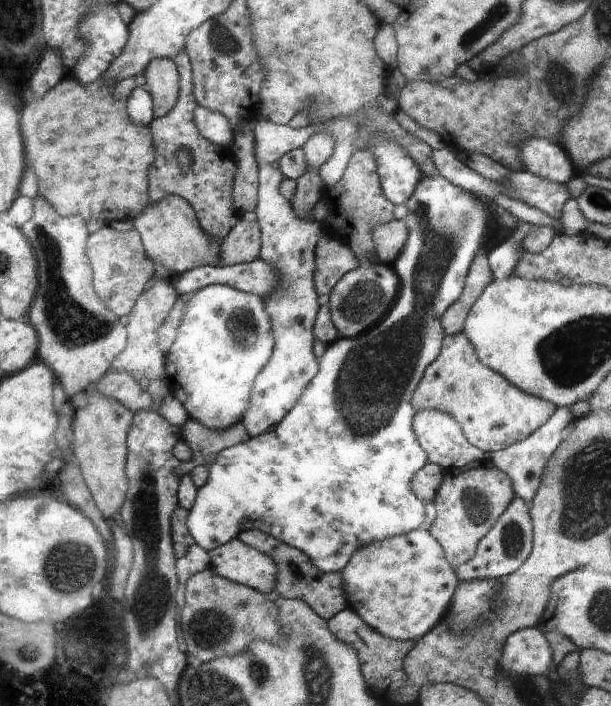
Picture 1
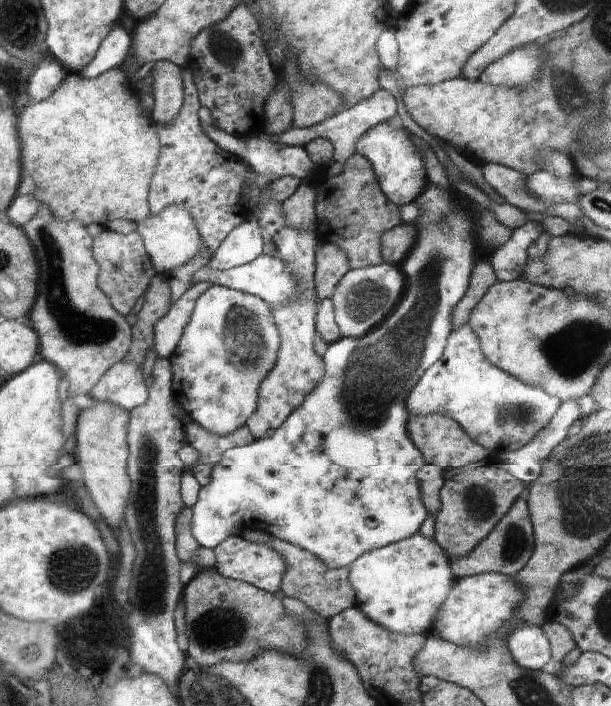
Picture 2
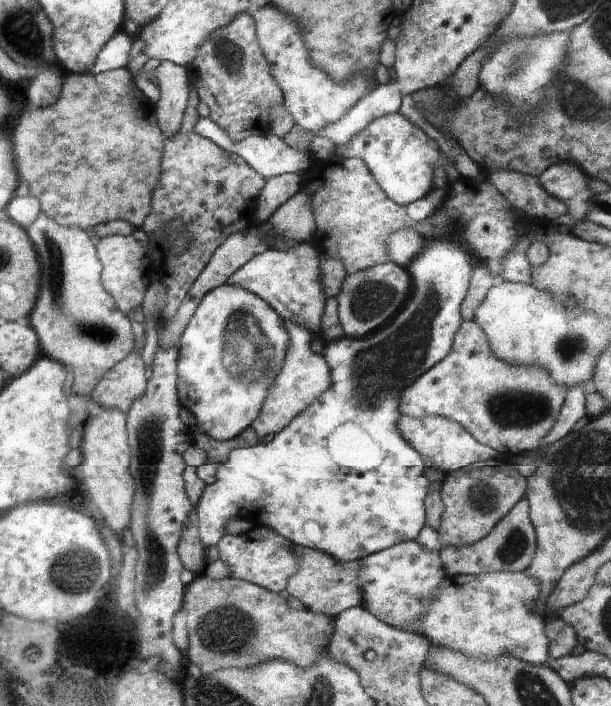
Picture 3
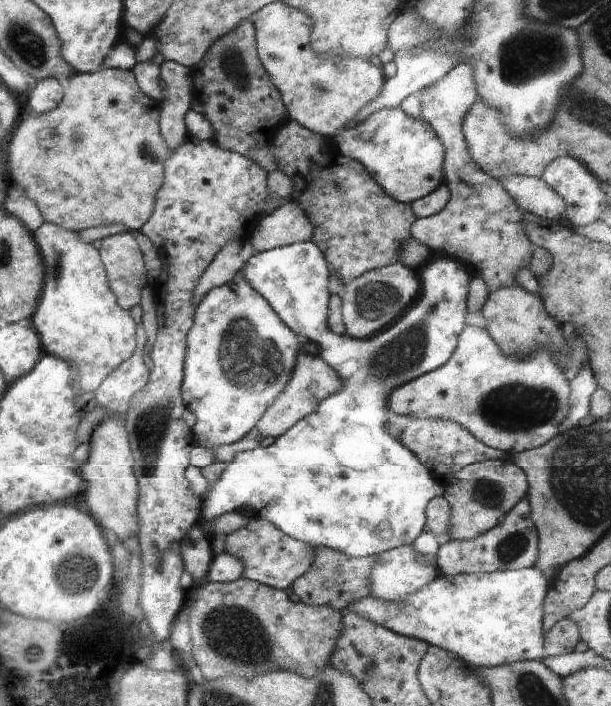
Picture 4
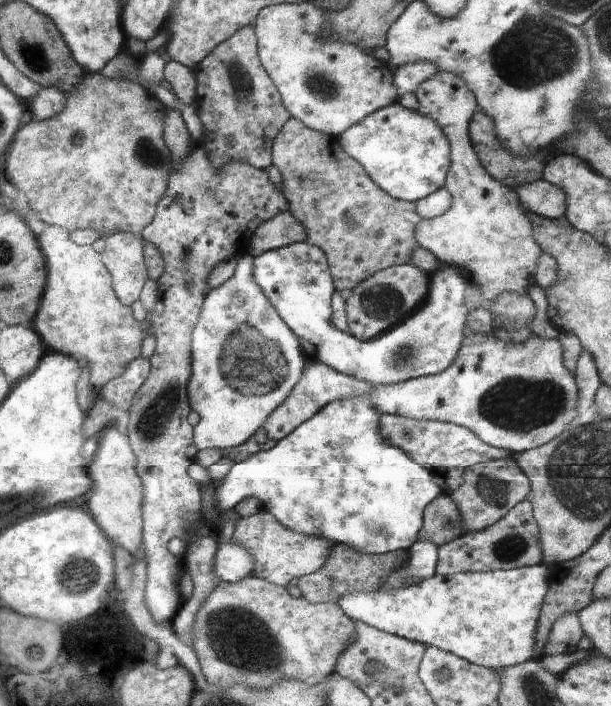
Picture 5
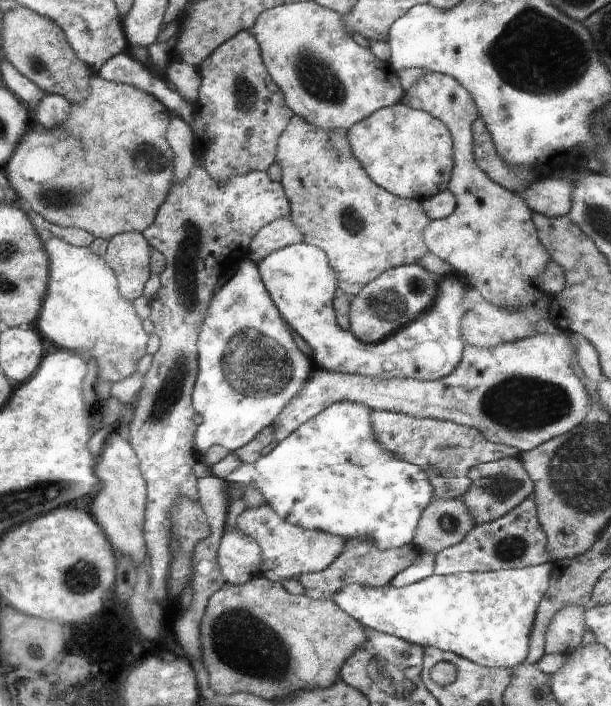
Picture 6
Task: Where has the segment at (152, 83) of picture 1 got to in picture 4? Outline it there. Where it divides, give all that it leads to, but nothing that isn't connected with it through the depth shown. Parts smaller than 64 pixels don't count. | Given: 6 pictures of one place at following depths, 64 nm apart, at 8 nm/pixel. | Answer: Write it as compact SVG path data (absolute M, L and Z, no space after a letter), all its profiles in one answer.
M164 61L160 78L166 82L166 100L161 101L159 128L170 152L178 150L189 137L184 118L197 91L193 70L178 62Z

